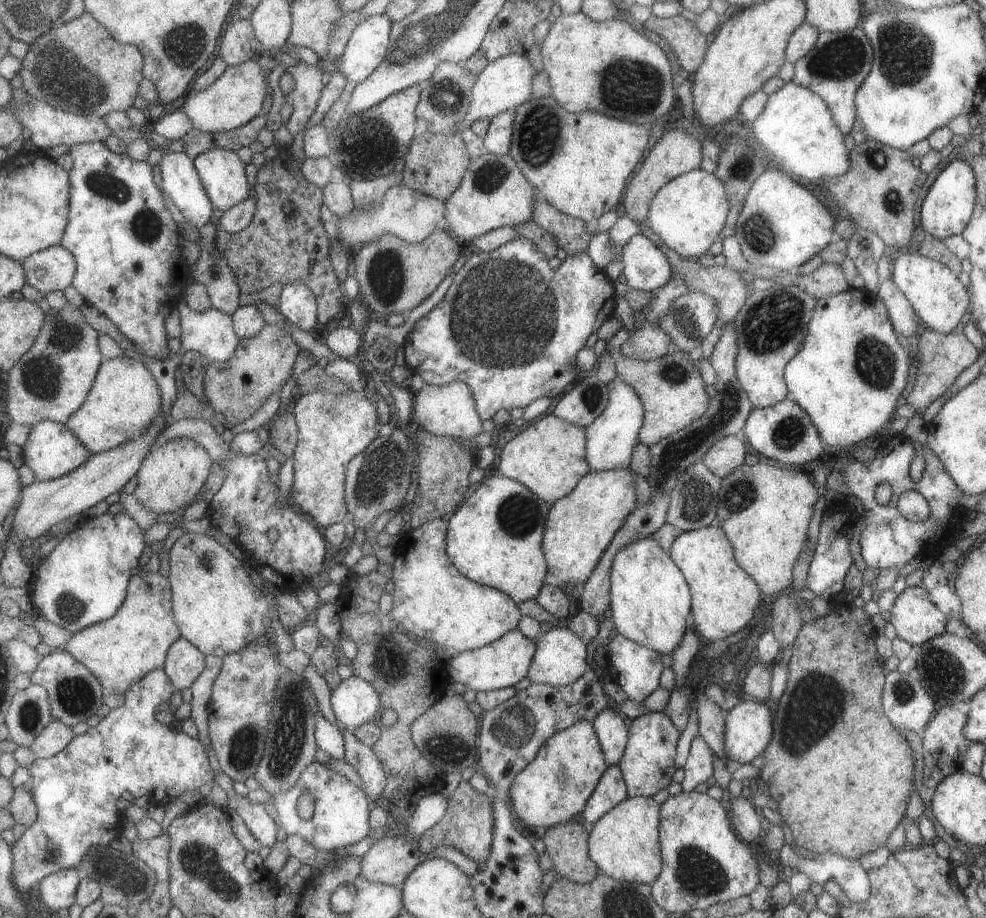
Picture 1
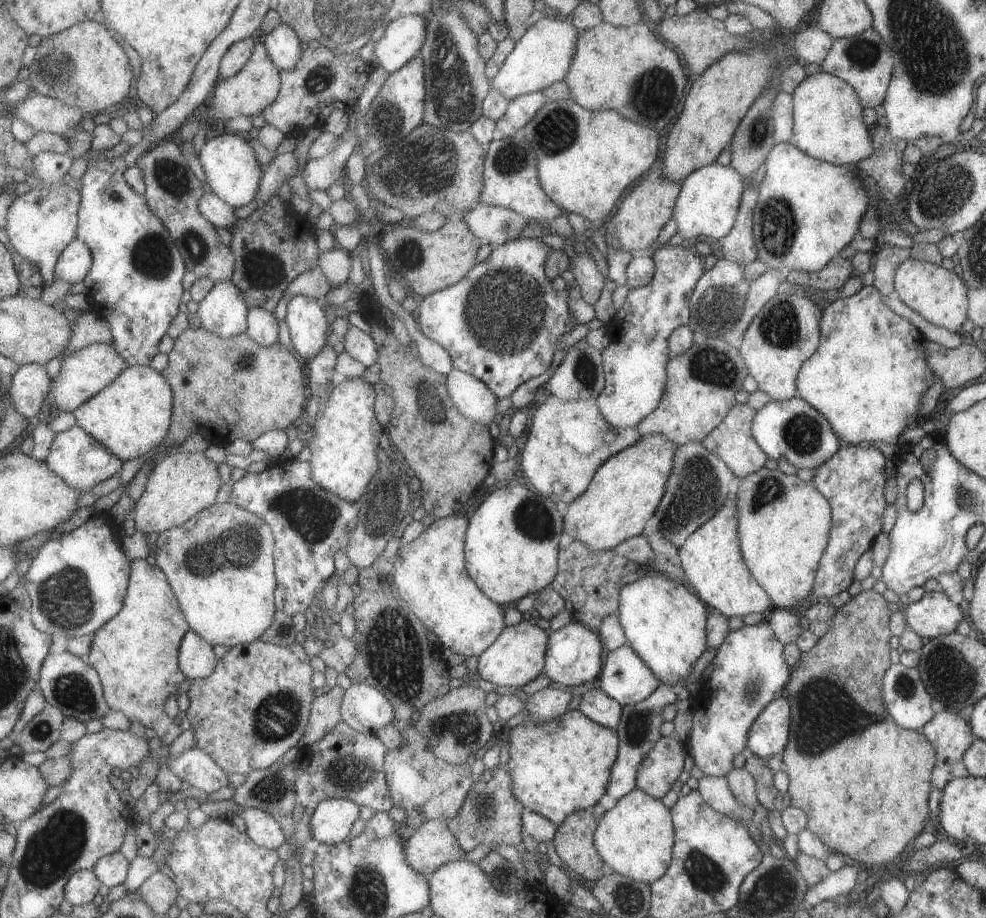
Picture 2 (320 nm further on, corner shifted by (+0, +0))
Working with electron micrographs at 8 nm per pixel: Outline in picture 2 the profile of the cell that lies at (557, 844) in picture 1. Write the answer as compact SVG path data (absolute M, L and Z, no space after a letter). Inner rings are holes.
M591 810L570 812L554 832L554 850L571 870L584 880L596 881L602 877L603 860L593 842L596 818Z

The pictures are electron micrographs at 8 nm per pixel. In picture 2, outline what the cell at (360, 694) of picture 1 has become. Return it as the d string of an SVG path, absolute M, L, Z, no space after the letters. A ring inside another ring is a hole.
M351 684L340 702L340 720L357 732L376 733L394 720L391 703L376 688Z

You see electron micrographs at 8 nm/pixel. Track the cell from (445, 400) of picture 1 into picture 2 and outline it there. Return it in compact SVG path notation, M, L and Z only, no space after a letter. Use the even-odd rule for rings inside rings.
M451 369L446 374L446 389L453 404L464 417L484 425L497 420L495 404L498 398L478 378Z

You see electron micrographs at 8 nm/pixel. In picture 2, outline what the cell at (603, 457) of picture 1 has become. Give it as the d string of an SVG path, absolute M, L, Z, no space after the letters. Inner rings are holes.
M659 243L658 248L650 255L654 262L654 275L649 284L629 289L623 304L616 310L614 314L616 321L608 327L610 343L601 352L604 385L594 398L599 412L613 428L634 427L657 408L665 390L666 366L670 359L667 337L678 326L687 324L690 296L695 283L704 271L703 255L696 244L682 247Z

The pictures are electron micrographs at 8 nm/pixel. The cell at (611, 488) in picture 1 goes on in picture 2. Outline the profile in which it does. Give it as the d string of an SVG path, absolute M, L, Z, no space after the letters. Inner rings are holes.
M649 433L610 456L597 468L585 492L568 504L563 528L592 551L609 551L616 544L640 535L663 496L678 446L664 434Z

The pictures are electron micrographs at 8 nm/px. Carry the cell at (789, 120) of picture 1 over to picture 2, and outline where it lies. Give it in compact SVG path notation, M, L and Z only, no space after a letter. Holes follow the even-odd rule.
M821 72L807 75L792 92L792 137L789 142L809 156L833 166L856 164L874 152L868 126L863 123L857 93L844 80Z

